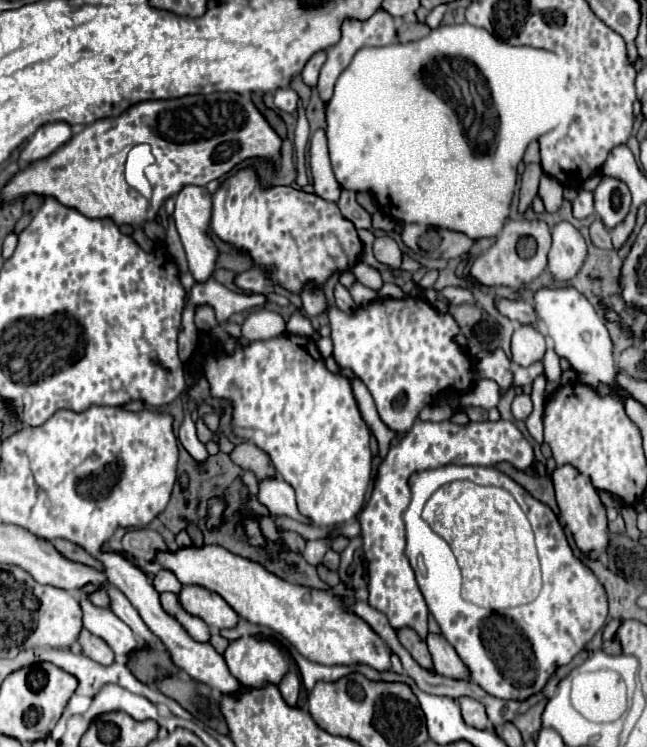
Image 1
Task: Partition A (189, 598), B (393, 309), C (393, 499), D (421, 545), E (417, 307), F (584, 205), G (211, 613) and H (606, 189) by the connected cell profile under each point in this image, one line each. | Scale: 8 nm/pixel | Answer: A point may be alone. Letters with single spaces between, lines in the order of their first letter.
A G
B E
C
D
F
H

